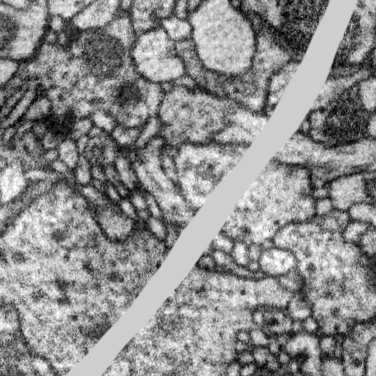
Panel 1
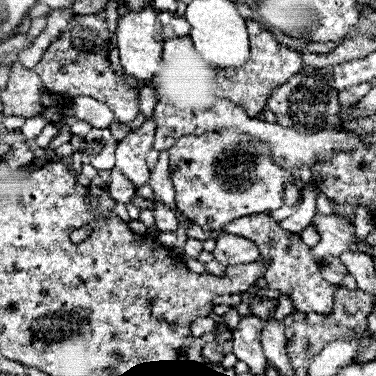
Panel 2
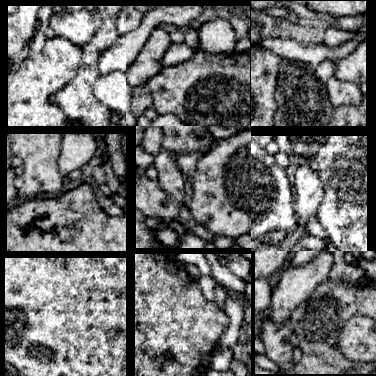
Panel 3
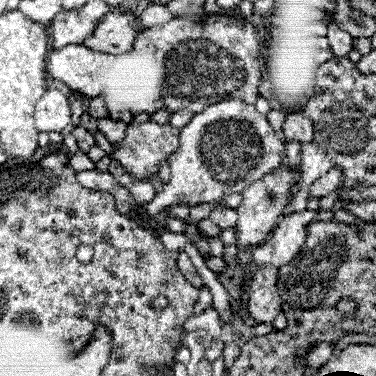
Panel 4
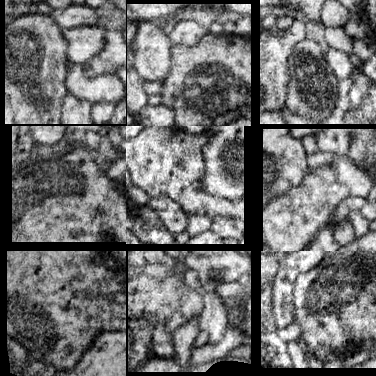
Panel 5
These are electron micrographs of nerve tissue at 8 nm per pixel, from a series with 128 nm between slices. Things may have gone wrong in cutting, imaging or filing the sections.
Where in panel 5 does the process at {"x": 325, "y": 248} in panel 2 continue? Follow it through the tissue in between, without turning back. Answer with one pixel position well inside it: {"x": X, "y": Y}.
{"x": 335, "y": 138}

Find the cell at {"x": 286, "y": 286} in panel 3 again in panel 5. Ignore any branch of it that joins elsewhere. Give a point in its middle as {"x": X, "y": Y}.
{"x": 323, "y": 248}

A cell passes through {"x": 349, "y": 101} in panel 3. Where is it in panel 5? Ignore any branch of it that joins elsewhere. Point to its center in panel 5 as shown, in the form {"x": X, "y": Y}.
{"x": 340, "y": 61}

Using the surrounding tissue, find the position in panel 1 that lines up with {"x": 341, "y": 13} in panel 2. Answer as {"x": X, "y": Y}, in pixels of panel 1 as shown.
{"x": 367, "y": 19}

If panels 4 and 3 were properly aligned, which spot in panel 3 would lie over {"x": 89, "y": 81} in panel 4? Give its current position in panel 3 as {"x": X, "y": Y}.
{"x": 121, "y": 108}

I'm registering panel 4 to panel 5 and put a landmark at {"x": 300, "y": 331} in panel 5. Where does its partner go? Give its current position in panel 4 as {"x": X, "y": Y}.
{"x": 280, "y": 317}

